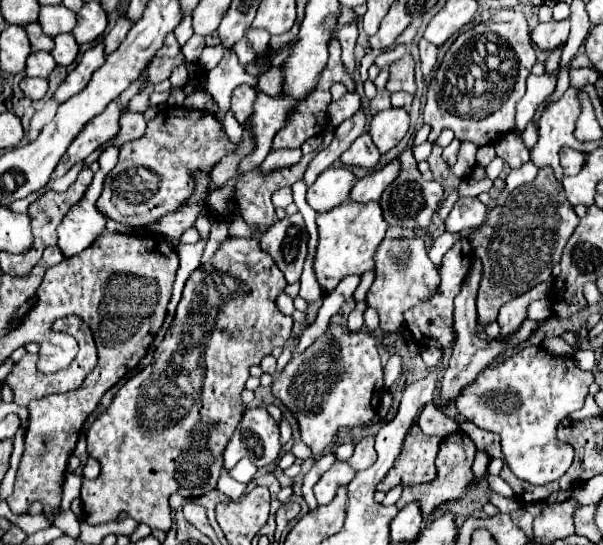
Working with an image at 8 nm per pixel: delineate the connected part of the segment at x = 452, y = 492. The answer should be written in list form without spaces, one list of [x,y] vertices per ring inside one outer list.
[[[454,433],[454,435],[448,435],[446,439],[442,439],[440,443],[440,451],[436,455],[436,469],[438,469],[438,475],[434,481],[430,483],[418,483],[418,485],[406,485],[402,489],[402,497],[398,499],[398,507],[402,509],[404,505],[408,505],[410,501],[420,501],[422,505],[422,515],[424,519],[444,501],[450,501],[450,499],[456,499],[456,497],[462,497],[472,485],[474,485],[474,475],[472,475],[472,461],[474,461],[474,455],[476,455],[476,447],[472,443],[472,439],[468,439],[468,435],[464,433]]]

